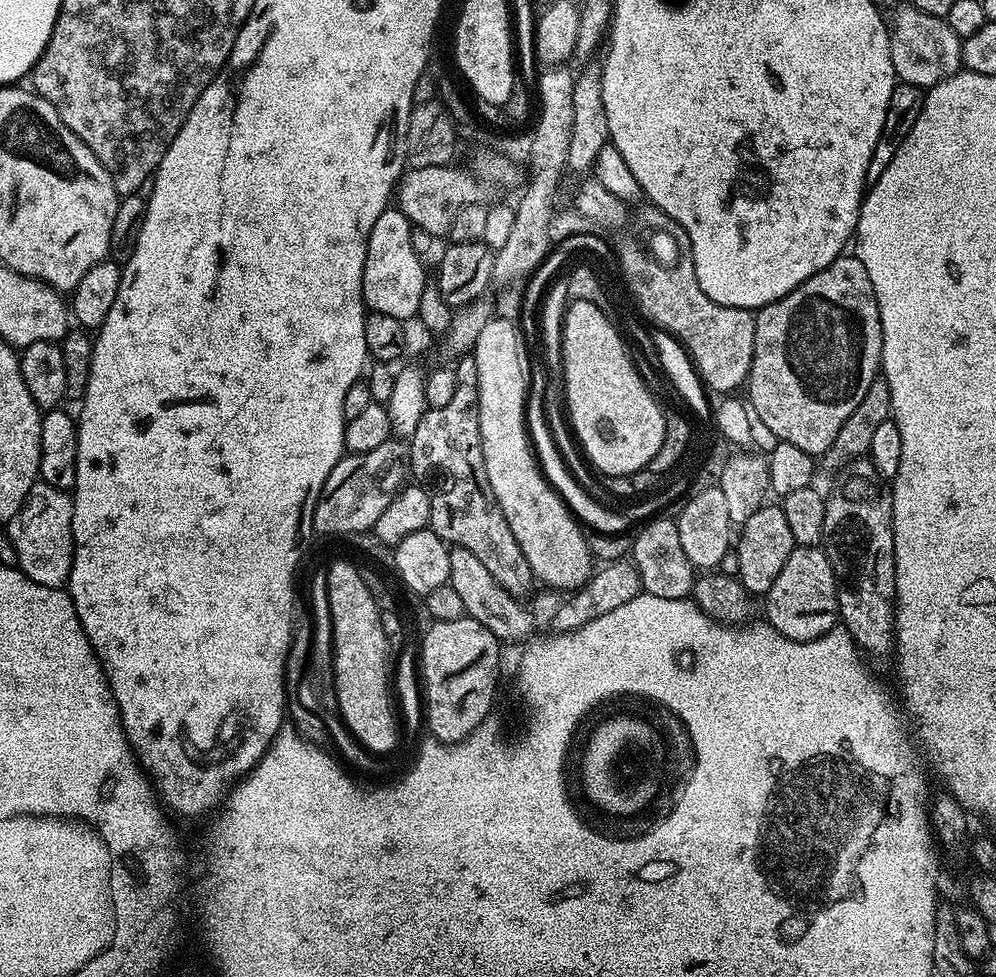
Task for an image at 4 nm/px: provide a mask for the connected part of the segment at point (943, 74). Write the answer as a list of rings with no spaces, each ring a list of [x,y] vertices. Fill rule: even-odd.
[[[911,6],[902,8],[895,13],[897,14],[896,21],[891,21],[890,24],[892,38],[890,58],[894,62],[897,81],[927,90],[961,71],[960,45],[962,40],[954,34],[954,30],[950,30],[947,19],[942,16],[922,14],[922,10]]]

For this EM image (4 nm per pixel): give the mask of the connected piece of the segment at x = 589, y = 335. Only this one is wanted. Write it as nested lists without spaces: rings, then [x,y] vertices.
[[[593,302],[567,305],[563,318],[566,416],[588,464],[604,478],[632,476],[651,465],[662,446],[666,413],[639,376],[618,329]]]

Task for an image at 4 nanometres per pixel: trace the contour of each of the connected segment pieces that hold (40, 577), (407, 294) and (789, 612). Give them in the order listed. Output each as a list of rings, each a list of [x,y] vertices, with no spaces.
[[[38,480],[23,507],[6,525],[6,531],[18,555],[18,568],[40,586],[51,589],[67,585],[73,566],[73,502],[69,493]]]
[[[389,206],[382,214],[378,214],[378,222],[374,222],[374,230],[370,230],[366,262],[362,270],[362,294],[365,309],[369,313],[390,314],[390,318],[405,322],[411,321],[417,315],[426,284],[424,264],[416,253],[412,232],[414,233],[414,225],[399,207]]]
[[[797,546],[792,549],[790,558],[786,558],[786,566],[774,578],[774,586],[766,593],[768,600],[767,623],[775,628],[786,638],[791,640],[817,640],[819,636],[825,636],[833,631],[840,620],[840,607],[836,597],[836,575],[830,566],[828,556],[820,546]]]

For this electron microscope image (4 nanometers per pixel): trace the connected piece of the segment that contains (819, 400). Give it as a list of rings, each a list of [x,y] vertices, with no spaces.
[[[842,254],[830,266],[790,290],[790,294],[759,309],[755,317],[754,358],[746,381],[746,400],[755,419],[776,436],[772,438],[790,442],[790,446],[806,450],[813,458],[831,453],[830,442],[838,438],[842,422],[858,410],[866,390],[870,390],[870,382],[878,379],[882,368],[882,322],[866,266],[854,254]]]

